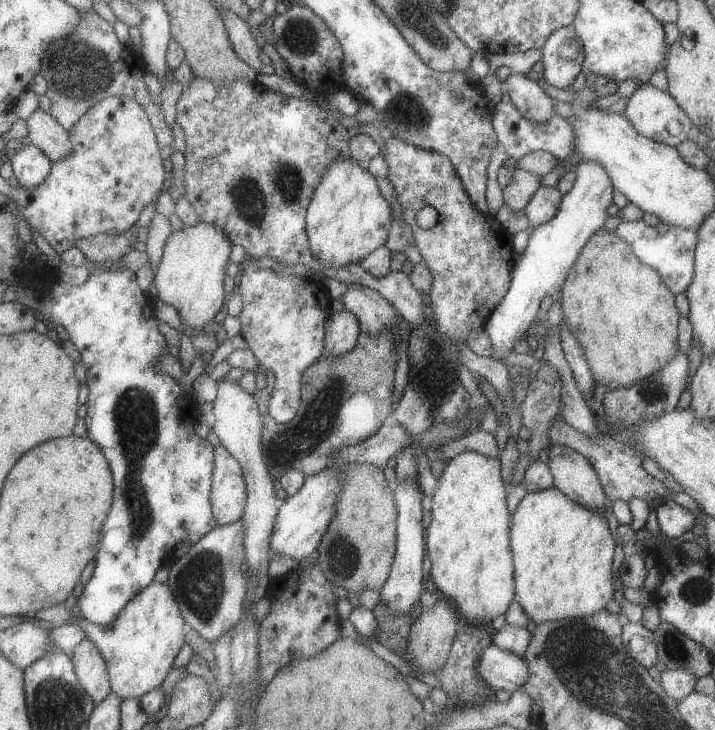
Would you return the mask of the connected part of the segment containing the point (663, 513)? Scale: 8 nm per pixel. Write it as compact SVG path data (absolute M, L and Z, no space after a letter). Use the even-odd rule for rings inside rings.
M667 498L660 503L656 509L656 515L658 515L660 531L668 539L680 539L684 533L693 530L696 525L694 514L676 504L672 498Z

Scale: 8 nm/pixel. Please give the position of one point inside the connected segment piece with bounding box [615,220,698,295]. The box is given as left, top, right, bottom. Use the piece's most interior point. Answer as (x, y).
(669, 249)

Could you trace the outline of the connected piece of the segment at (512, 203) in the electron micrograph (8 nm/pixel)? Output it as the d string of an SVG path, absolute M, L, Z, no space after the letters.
M519 167L515 169L510 184L504 188L504 203L514 211L524 210L540 188L542 177L532 172L526 172Z

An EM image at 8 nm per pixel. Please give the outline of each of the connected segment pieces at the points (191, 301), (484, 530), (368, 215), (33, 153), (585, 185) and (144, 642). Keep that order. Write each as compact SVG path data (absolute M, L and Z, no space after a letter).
M200 220L195 225L185 225L179 231L172 232L166 242L154 276L156 299L172 305L184 324L192 326L196 333L200 334L224 306L224 279L228 261L231 261L232 245L224 228Z
M466 450L448 460L444 472L437 477L432 494L432 522L426 530L426 549L439 595L454 602L461 615L461 622L476 626L488 625L499 616L504 616L515 600L510 510L506 502L508 487L502 480L501 470L500 458L484 456L472 450Z
M336 158L336 162L328 164L307 209L306 233L310 249L324 266L339 268L360 263L370 252L386 245L393 219L391 205L366 166L354 158Z
M32 144L9 153L8 157L21 188L36 188L46 180L52 169L52 162L48 156Z
M584 160L574 170L577 177L574 187L563 195L558 215L548 223L531 229L528 246L522 255L516 257L511 285L488 318L484 330L491 340L492 360L503 362L507 353L514 352L514 342L524 337L534 322L539 322L542 300L547 296L556 299L580 250L596 230L604 227L605 220L609 218L607 209L613 203L614 188L606 170L594 160Z
M155 580L122 608L122 612L110 626L103 627L71 614L65 604L61 603L39 611L32 617L53 628L61 627L68 622L80 626L86 633L86 638L98 648L100 656L104 658L112 691L118 694L122 701L126 698L140 699L150 690L159 688L173 668L180 649L186 643L187 634L184 629L187 623L183 620L182 612L170 593L170 588L165 583Z

